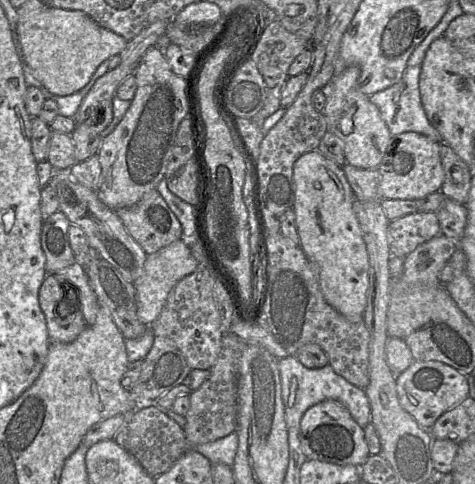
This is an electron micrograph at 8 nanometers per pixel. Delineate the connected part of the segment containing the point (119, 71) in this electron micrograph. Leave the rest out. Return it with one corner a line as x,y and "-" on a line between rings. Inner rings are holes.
119,65
98,78
82,100
78,111
73,117
76,125
87,125
91,130
98,134
102,132
113,119
113,98
117,88
126,77
131,74
134,75
135,69
136,65

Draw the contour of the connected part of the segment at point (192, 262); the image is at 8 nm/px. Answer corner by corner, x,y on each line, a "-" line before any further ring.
182,239
147,256
141,276
134,282
136,289
137,315
142,323
150,326
160,315
170,291
185,276
198,266
191,250

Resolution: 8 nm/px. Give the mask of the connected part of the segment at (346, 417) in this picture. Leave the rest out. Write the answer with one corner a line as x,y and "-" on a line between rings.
325,400
310,407
300,423
300,442
307,459
339,465
360,467
370,455
363,428
352,418
348,410
336,400

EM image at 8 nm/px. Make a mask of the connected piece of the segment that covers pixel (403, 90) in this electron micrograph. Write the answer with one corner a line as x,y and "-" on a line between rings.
420,65
407,66
401,79
397,83
370,95
369,100
378,107
381,118
386,123
391,135
412,131
421,133
433,141
440,143
443,142
443,138
439,131
428,120
421,103
419,91
420,73

